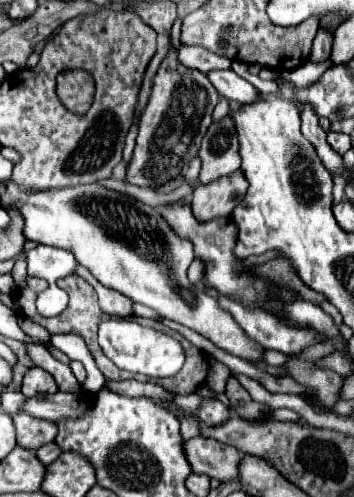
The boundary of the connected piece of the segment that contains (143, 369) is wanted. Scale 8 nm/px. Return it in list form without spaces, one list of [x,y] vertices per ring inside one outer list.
[[[107,319],[99,325],[99,345],[103,353],[121,369],[159,378],[177,374],[185,362],[181,343],[153,327],[143,327],[129,319]]]

